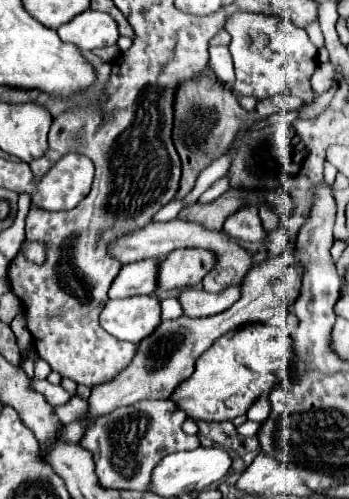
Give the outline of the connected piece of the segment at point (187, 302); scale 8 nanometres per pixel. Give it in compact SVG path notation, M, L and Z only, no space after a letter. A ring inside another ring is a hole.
M240 284L228 286L220 294L210 294L204 290L190 288L178 296L178 302L180 302L186 316L202 318L202 316L214 316L214 314L228 310L238 298L240 298Z

